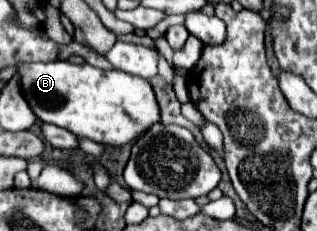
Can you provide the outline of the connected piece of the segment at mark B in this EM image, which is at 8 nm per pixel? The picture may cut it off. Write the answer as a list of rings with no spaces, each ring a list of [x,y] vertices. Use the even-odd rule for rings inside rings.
[[[19,63],[19,87],[29,101],[31,111],[43,123],[71,131],[77,137],[89,137],[97,143],[125,145],[159,121],[159,105],[149,81],[123,71],[103,71],[87,63]]]

